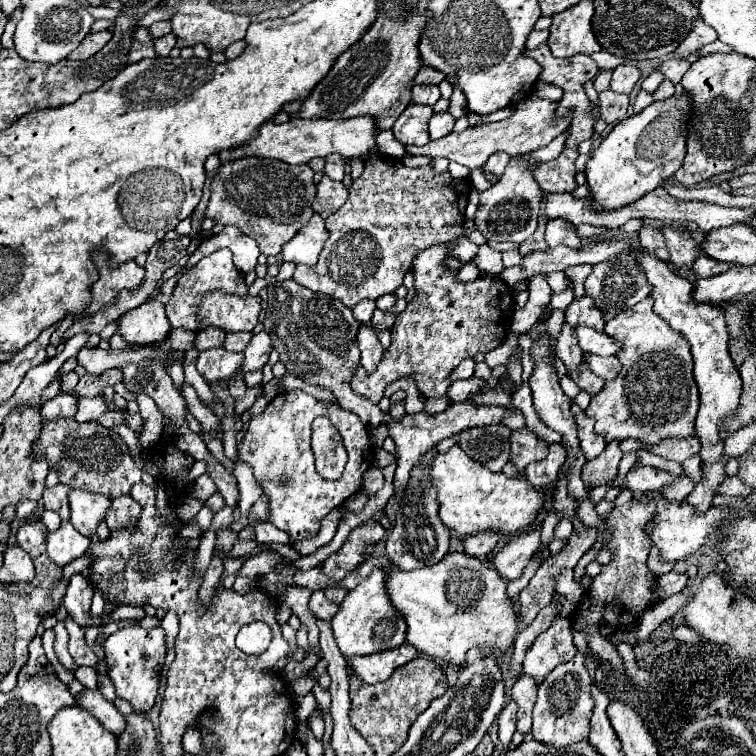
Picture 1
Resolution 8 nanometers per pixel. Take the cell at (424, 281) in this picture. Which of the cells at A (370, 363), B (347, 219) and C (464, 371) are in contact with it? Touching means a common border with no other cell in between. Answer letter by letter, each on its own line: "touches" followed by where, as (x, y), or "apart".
A: touches (375, 368)
B: touches (423, 250)
C: touches (456, 366)

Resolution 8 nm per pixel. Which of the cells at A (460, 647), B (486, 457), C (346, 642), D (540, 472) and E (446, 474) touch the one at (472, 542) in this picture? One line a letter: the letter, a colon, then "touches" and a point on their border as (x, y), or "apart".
A: touches (474, 555)
B: apart
C: apart
D: apart
E: touches (482, 531)

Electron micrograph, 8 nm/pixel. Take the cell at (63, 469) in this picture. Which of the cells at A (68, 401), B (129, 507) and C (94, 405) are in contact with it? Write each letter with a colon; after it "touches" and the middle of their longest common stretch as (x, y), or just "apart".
A: touches (58, 417)
B: touches (120, 496)
C: touches (84, 421)

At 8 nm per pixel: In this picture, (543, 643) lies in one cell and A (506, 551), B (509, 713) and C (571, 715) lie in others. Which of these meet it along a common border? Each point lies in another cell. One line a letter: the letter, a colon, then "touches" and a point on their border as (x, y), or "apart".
A: apart
B: apart
C: touches (555, 667)

